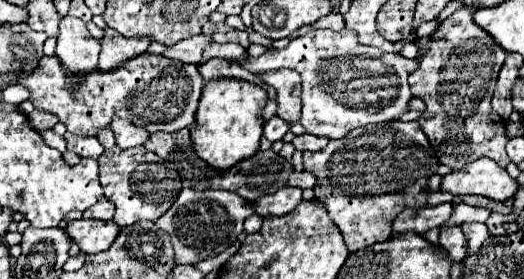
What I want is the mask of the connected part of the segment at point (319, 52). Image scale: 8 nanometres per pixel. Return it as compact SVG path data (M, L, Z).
M313 29L291 39L285 49L269 49L265 55L243 63L243 67L255 73L281 67L295 69L303 81L303 109L299 123L311 135L341 139L357 127L401 119L401 115L409 111L409 103L413 99L409 83L403 79L393 81L393 75L389 73L407 73L409 77L409 73L419 67L419 59L407 59L397 53L385 53L381 49L361 45L357 33L351 29Z

